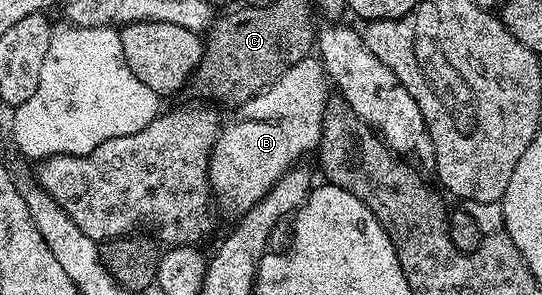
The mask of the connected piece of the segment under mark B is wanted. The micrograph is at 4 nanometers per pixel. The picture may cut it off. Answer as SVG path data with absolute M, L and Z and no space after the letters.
M311 55L284 71L279 78L268 86L263 93L256 94L248 103L237 106L233 110L234 118L223 124L221 133L210 153L210 191L217 204L230 213L241 215L247 213L286 172L303 160L305 153L313 154L322 138L322 124L328 104L328 78L326 69L317 56Z

